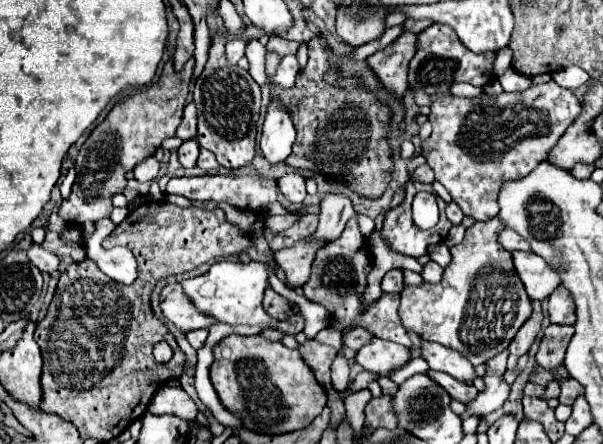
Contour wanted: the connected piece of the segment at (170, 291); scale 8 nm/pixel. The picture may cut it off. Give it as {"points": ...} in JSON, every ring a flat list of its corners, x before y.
{"points":[[167,284,161,290,159,306,161,306,163,316,183,332,197,330,197,328,207,328,207,326,213,324,213,318,195,310,195,306,183,294,179,284]]}

